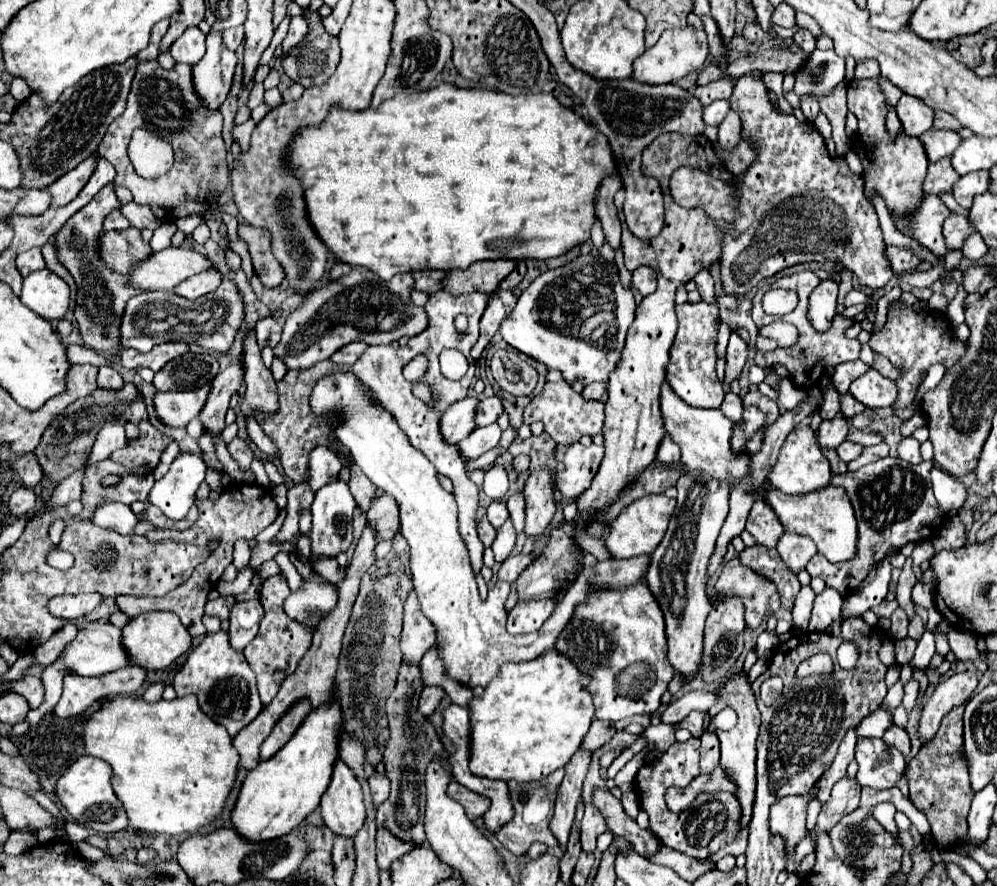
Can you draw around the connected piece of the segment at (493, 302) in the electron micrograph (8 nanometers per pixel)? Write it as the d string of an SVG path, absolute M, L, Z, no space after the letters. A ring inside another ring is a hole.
M493 291L493 293L489 293L489 301L487 301L487 307L485 307L483 317L481 317L481 323L479 323L481 325L479 341L471 349L471 357L473 359L479 359L481 357L481 351L491 341L491 337L497 333L499 323L503 321L503 317L505 317L505 307L503 307L497 291Z

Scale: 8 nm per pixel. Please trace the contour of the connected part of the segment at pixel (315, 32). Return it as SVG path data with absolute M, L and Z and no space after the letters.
M307 13L309 19L309 35L303 45L297 45L287 59L283 61L283 69L289 79L301 83L303 87L323 85L339 63L339 45L337 37L329 35L319 19L319 13Z

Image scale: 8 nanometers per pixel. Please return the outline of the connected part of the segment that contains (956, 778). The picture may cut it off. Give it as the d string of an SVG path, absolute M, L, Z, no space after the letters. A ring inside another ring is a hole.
M959 705L943 717L937 735L921 745L919 753L907 763L905 769L905 777L909 781L909 799L917 809L927 813L931 823L931 839L939 849L945 851L957 849L967 841L967 815L975 795L969 781L967 761L963 757L963 709L965 707Z

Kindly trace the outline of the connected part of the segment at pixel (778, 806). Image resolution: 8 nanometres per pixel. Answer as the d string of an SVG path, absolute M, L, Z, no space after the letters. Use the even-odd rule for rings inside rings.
M813 793L783 797L771 807L771 831L785 839L785 857L789 859L795 847L807 837L807 807Z

